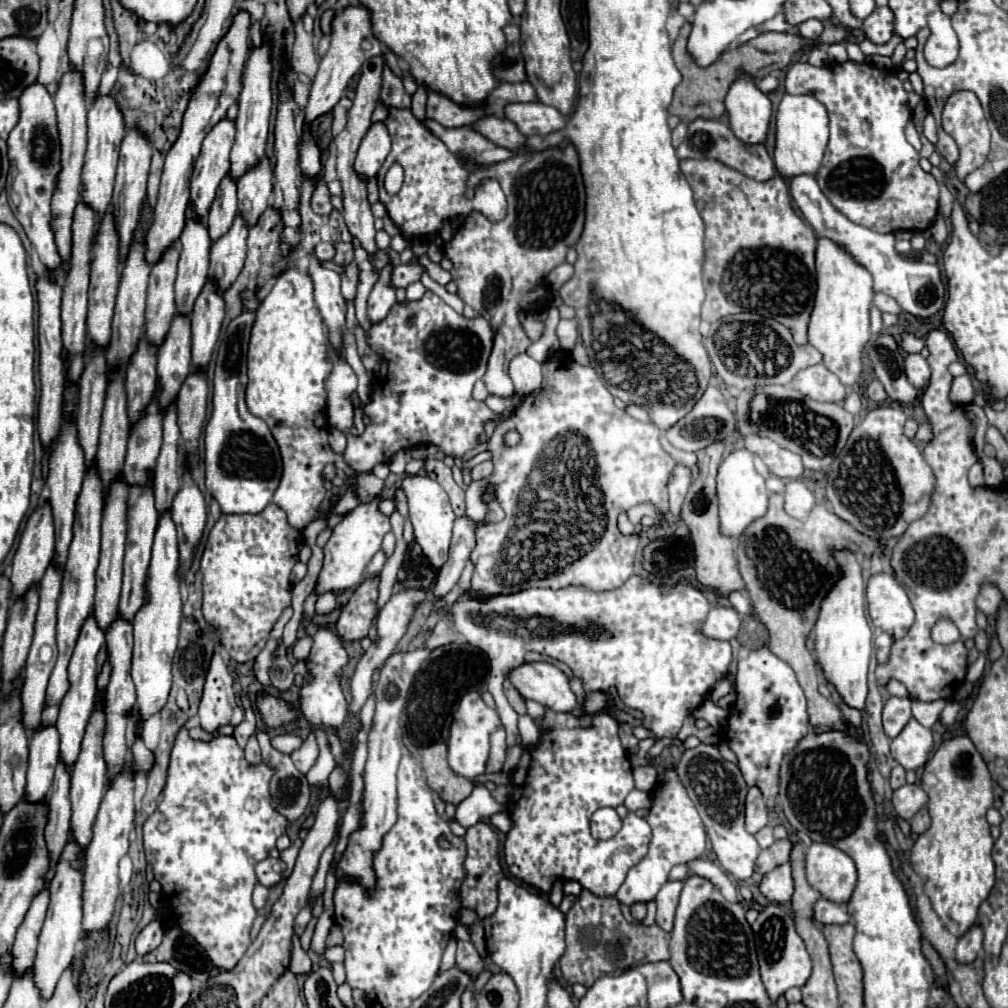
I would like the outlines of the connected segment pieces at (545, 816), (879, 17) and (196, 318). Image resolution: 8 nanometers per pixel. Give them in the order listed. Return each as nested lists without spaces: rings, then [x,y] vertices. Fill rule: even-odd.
[[[546,711],[546,717],[536,723],[540,725],[544,739],[536,751],[524,751],[512,777],[514,789],[508,803],[508,813],[514,823],[504,845],[506,865],[514,877],[530,883],[542,893],[552,889],[556,877],[564,877],[564,881],[578,881],[584,889],[598,897],[614,897],[626,879],[628,869],[646,855],[650,843],[650,827],[644,825],[646,821],[634,813],[628,813],[620,833],[614,839],[598,841],[590,835],[592,813],[600,807],[618,807],[634,789],[632,767],[618,739],[618,723],[606,713],[584,715],[578,719],[568,713],[554,711]]]
[[[876,7],[870,17],[864,19],[862,29],[866,33],[866,39],[870,39],[876,45],[886,43],[894,35],[894,15],[888,7]]]
[[[208,281],[192,309],[192,365],[202,367],[210,361],[224,321],[224,297],[214,281]]]

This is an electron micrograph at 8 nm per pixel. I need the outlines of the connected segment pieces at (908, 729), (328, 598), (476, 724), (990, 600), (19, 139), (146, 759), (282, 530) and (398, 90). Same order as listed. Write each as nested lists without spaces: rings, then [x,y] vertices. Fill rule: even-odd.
[[[914,717],[906,723],[902,733],[892,739],[892,757],[904,769],[918,769],[928,761],[928,753],[934,745],[931,729],[922,727]]]
[[[324,593],[318,597],[316,601],[316,613],[318,615],[326,615],[326,613],[332,613],[336,607],[336,595],[334,593]]]
[[[470,691],[460,699],[458,711],[454,713],[454,721],[450,727],[450,739],[448,739],[448,765],[462,773],[462,777],[478,777],[484,773],[484,765],[490,751],[490,735],[500,729],[500,717],[494,709],[490,709],[478,691]]]
[[[984,585],[976,597],[976,607],[984,615],[996,615],[1000,603],[1002,603],[1002,593],[994,585]]]
[[[42,83],[28,85],[22,95],[18,97],[20,103],[20,121],[8,135],[8,157],[12,161],[14,179],[8,189],[8,195],[12,197],[10,205],[24,227],[30,243],[36,247],[40,261],[46,269],[52,271],[54,277],[62,273],[62,257],[56,247],[56,237],[52,229],[52,195],[58,185],[58,173],[62,169],[60,165],[60,141],[58,141],[58,125],[56,125],[56,109],[54,109],[54,97],[48,93],[48,89]]]
[[[134,737],[132,745],[130,745],[130,759],[132,759],[132,769],[140,771],[140,769],[150,769],[154,763],[154,755],[144,747],[142,737]]]
[[[274,503],[256,515],[220,515],[214,523],[200,563],[204,577],[202,613],[206,621],[218,629],[222,647],[234,661],[246,663],[256,659],[256,655],[264,649],[280,613],[290,605],[290,571],[298,561],[300,545],[302,533],[288,525],[286,513]]]
[[[388,67],[384,69],[380,97],[382,97],[382,103],[386,103],[388,107],[396,107],[396,109],[408,109],[410,107],[410,95],[404,91],[402,79],[398,79]]]

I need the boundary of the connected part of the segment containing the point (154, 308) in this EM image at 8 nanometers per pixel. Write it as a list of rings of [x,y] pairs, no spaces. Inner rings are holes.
[[[174,243],[152,265],[148,301],[146,301],[146,337],[150,337],[150,341],[154,341],[154,345],[160,345],[164,341],[170,321],[176,313],[174,281],[176,281],[178,255],[180,255],[180,251]]]

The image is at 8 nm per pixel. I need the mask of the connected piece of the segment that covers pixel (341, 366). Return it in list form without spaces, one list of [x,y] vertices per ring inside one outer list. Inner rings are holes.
[[[332,355],[332,359],[334,359],[334,369],[326,381],[328,417],[330,417],[330,425],[334,425],[340,431],[348,431],[354,423],[354,409],[348,395],[356,391],[358,377],[344,357]]]

